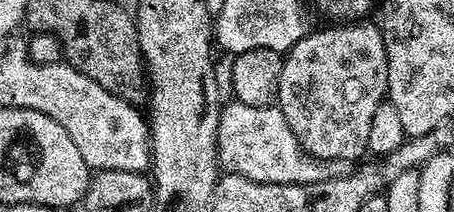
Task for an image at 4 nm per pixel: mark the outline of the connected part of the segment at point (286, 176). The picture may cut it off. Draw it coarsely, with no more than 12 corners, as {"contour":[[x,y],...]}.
{"contour":[[228,101],[218,165],[264,184],[317,184],[306,156],[278,105]]}

